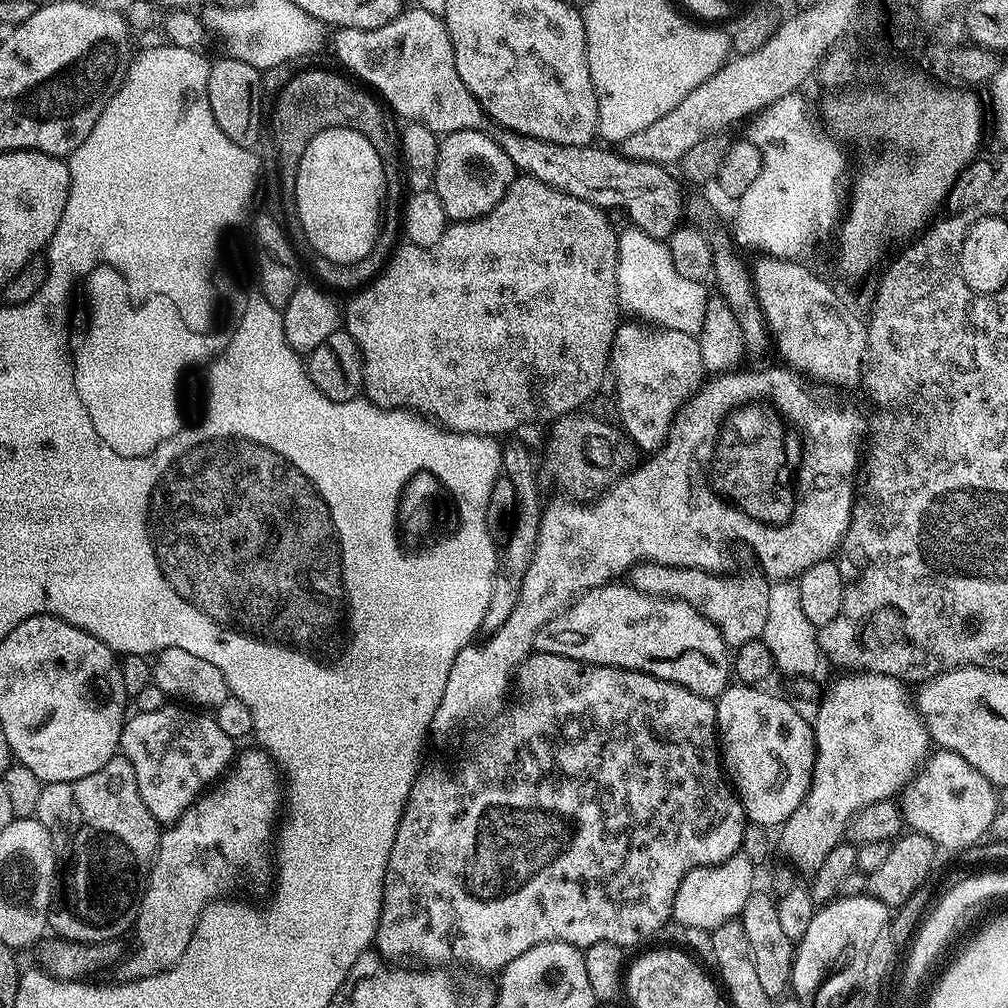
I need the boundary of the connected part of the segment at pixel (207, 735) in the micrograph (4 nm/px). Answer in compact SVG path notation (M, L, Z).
M168 702L158 710L150 710L150 714L129 715L120 735L119 751L134 766L138 794L142 794L146 810L157 824L167 826L228 771L238 744L218 727L215 715Z

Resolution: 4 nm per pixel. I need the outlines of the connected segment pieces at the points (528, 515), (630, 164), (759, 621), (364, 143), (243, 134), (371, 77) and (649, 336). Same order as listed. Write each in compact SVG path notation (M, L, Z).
M520 438L509 439L509 444L503 445L500 454L503 475L508 475L508 480L516 491L516 521L512 524L512 533L509 534L504 549L501 552L499 549L498 559L494 564L490 604L486 606L486 618L482 623L483 631L488 634L502 626L502 622L514 610L518 594L522 594L522 578L526 578L526 570L530 570L544 513L545 501L540 500L540 480L536 477L536 464L532 461L532 452L522 441L516 439Z
M507 130L497 131L494 139L506 150L517 173L533 176L535 180L546 182L548 188L582 198L582 202L590 202L598 209L622 208L635 227L655 240L665 241L681 223L684 198L680 196L677 182L668 173L671 171L663 165L631 160L608 146L562 146Z
M655 562L637 565L630 573L632 587L651 596L674 596L677 600L694 606L723 634L724 641L733 649L741 648L746 642L763 637L766 630L766 610L770 607L772 584L763 575L740 580L727 580L727 575L703 572L701 568L675 568Z
M326 129L311 138L298 164L296 204L298 228L304 231L308 244L319 259L332 264L358 262L370 254L380 234L382 205L385 203L383 166L377 151L362 134L350 129Z
M235 58L215 61L208 79L208 97L210 110L214 114L214 122L222 126L222 134L230 138L230 142L238 142L238 146L255 149L260 140L260 131L266 128L266 112L264 102L266 95L263 88L261 69L250 66Z
M413 6L409 12L408 9L401 11L400 16L386 26L378 26L374 30L337 28L331 34L332 48L336 51L337 58L357 77L352 76L367 85L389 109L392 107L398 115L405 116L405 121L425 124L431 132L437 134L480 130L485 127L484 109L470 94L470 90L466 90L466 82L458 78L458 70L454 66L454 46L441 17L427 13L419 6Z
M628 322L621 323L620 327L616 330L616 337L612 343L612 359L611 363L615 365L614 376L616 372L616 412L620 415L618 421L619 427L626 433L627 439L631 441L637 449L640 448L644 454L651 454L657 452L662 445L668 440L668 431L672 428L672 420L680 413L680 407L690 399L695 392L700 388L706 379L706 369L702 362L702 350L700 349L699 339L690 334L682 334L682 330L670 330L669 328L662 328L659 326L649 326L647 323L638 322L642 324L628 324Z

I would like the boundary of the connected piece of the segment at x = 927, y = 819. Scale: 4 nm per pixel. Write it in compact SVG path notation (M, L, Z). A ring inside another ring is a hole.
M936 750L927 761L926 771L917 775L902 793L905 823L911 831L921 832L941 849L965 850L981 843L989 835L998 811L996 794L994 785L978 774L966 758Z

